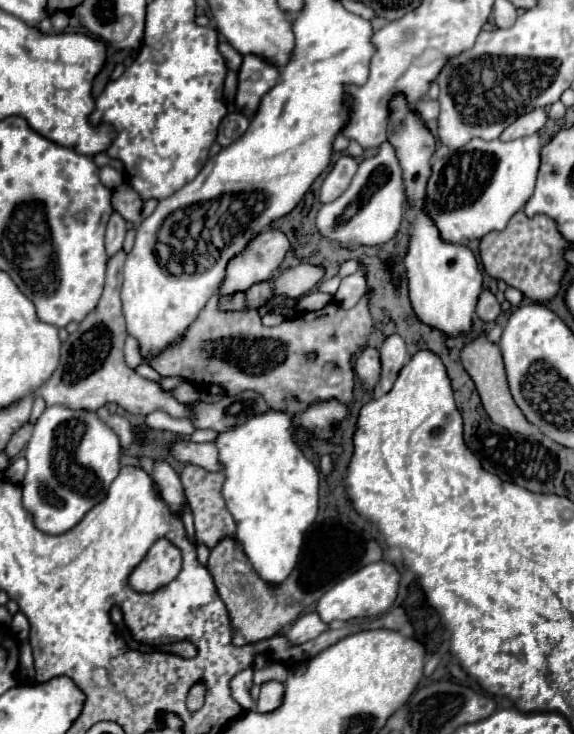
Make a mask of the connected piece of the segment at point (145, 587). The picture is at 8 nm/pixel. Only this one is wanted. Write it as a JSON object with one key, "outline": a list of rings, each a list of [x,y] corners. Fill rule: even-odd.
{"outline":[[[166,538],[155,542],[139,566],[129,576],[129,586],[137,592],[155,592],[169,584],[180,572],[180,550]]]}

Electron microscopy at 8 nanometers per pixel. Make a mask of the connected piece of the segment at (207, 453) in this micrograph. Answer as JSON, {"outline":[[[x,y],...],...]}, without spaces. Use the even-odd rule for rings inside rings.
{"outline":[[[175,440],[169,444],[169,452],[175,460],[179,460],[183,464],[195,464],[209,472],[219,470],[219,458],[217,458],[219,452],[215,450],[213,442],[195,444],[189,440]]]}

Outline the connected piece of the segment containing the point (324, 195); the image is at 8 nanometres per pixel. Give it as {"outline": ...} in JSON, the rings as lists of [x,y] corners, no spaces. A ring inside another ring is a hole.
{"outline":[[[341,156],[335,162],[335,166],[331,168],[331,172],[325,176],[325,182],[321,184],[321,190],[319,190],[321,204],[337,200],[347,190],[347,186],[351,184],[355,170],[357,170],[357,160],[351,156]]]}

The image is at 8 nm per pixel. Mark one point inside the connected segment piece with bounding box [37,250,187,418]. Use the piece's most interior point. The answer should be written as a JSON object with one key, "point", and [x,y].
{"point":[92,372]}

